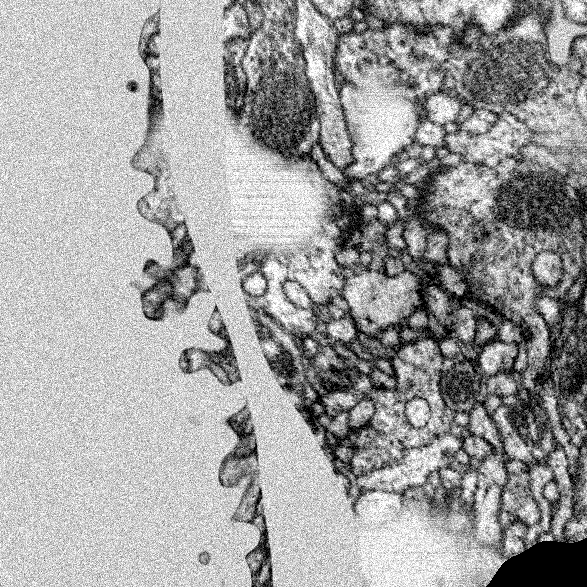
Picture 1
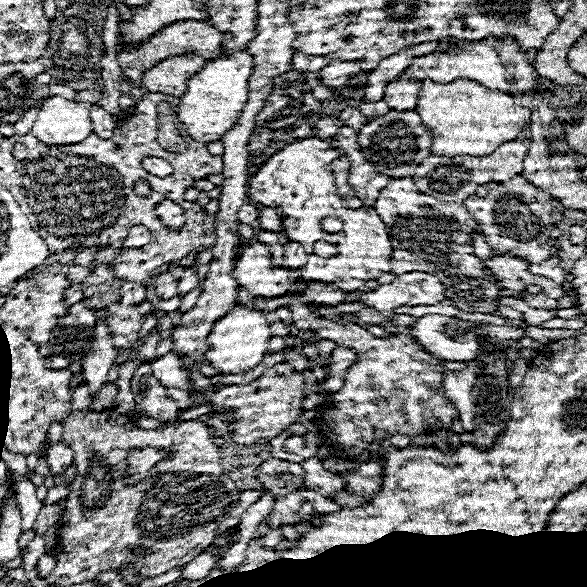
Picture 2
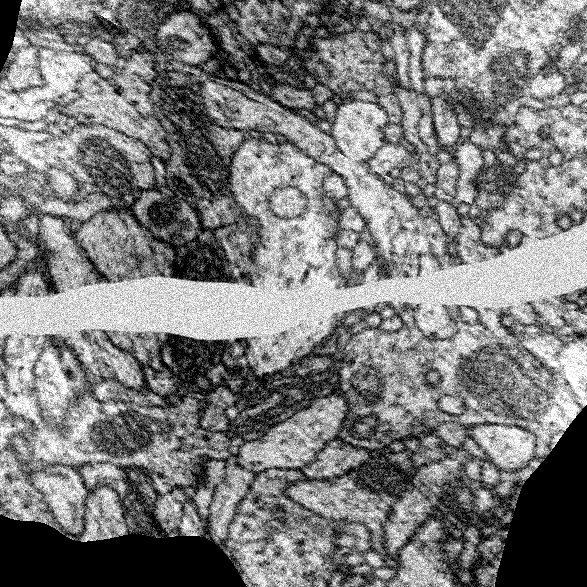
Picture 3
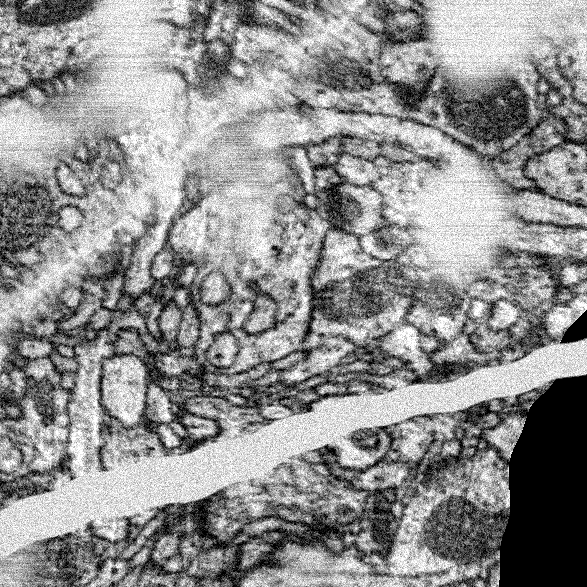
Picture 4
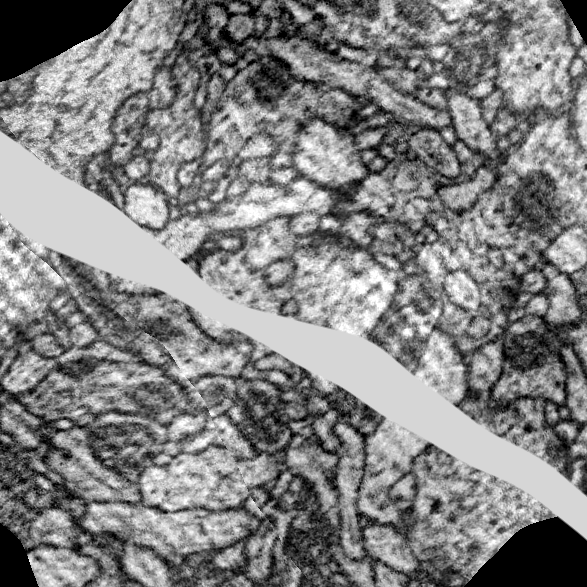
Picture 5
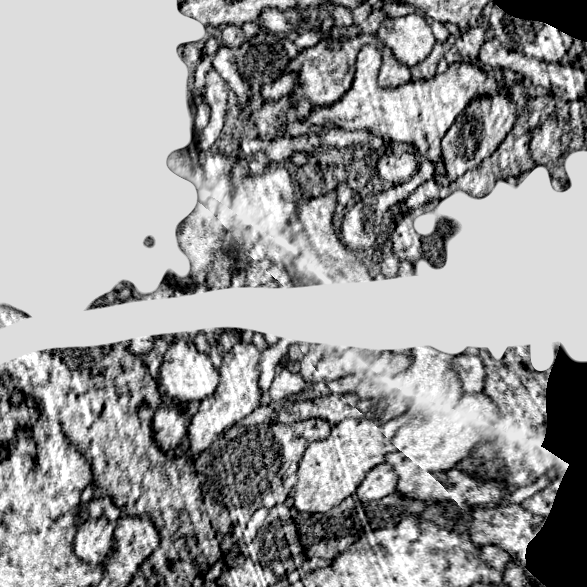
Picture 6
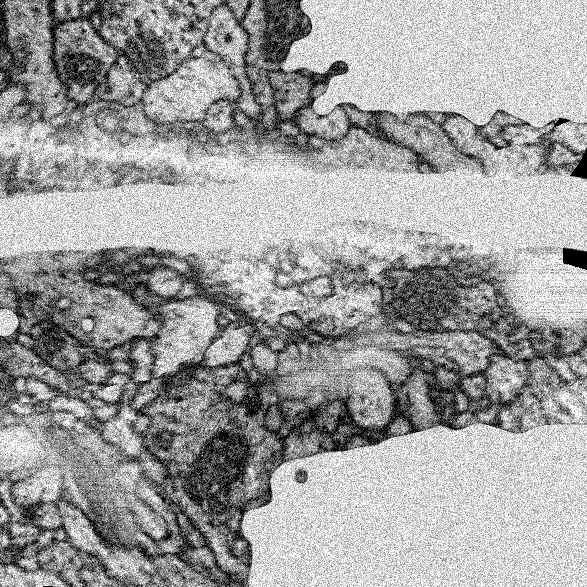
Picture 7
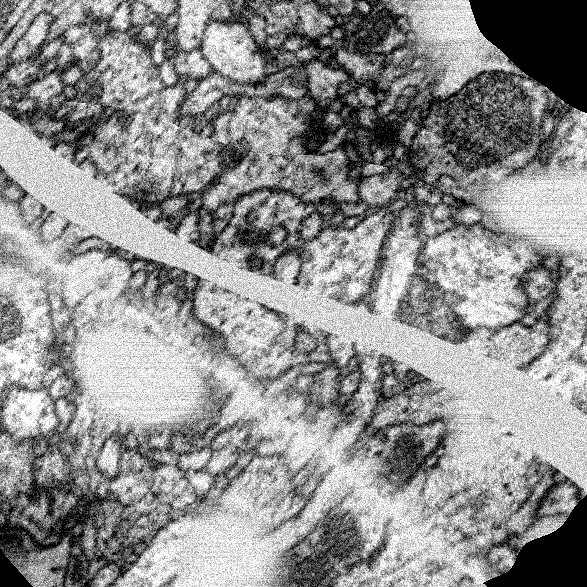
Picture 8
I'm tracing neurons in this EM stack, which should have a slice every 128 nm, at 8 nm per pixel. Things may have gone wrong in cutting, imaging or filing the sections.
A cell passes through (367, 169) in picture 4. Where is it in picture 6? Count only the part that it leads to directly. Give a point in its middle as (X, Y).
(378, 482)

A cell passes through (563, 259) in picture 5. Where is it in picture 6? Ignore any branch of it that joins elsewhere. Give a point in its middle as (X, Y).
(409, 37)

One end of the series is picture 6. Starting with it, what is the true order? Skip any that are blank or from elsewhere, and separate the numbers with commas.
6, 1, 7, 5, 3, 2, 4, 8

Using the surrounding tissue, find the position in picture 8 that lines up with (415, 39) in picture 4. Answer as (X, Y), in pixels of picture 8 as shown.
(386, 568)

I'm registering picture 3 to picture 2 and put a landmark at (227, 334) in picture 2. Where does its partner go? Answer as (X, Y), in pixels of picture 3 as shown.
(370, 130)

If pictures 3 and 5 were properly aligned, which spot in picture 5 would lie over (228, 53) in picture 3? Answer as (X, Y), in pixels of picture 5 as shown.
(171, 194)

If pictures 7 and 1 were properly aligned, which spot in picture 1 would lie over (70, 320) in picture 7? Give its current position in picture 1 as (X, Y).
(424, 381)

